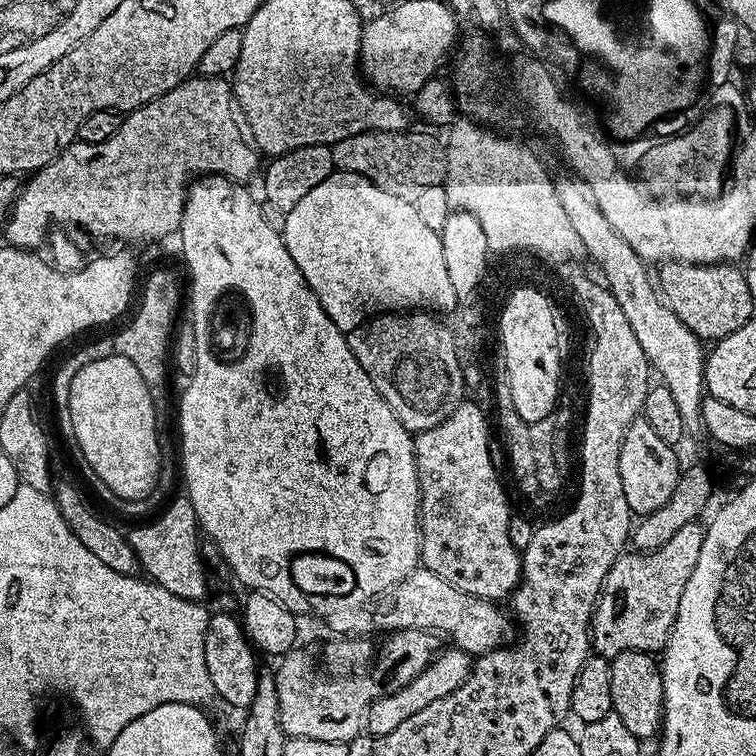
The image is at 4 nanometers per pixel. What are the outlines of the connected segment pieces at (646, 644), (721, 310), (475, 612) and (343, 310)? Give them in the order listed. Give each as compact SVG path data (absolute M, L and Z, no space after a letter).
M703 523L687 524L670 542L653 552L628 550L616 559L614 566L610 566L610 574L606 574L593 610L591 647L595 655L611 658L623 652L656 654L663 649L678 618L678 593L686 590L690 574L698 566L705 531Z
M672 258L667 261L669 264L664 264L660 268L660 280L658 276L658 292L662 297L665 304L667 304L670 310L674 310L674 314L678 314L678 318L682 318L684 325L695 334L696 337L702 342L715 342L726 338L730 334L734 334L734 330L738 330L748 320L753 319L754 312L752 312L752 304L754 304L754 298L750 294L750 286L746 286L746 278L743 271L735 263L721 262L718 264L710 264L707 262L695 262L696 264L688 264L692 262L685 262L680 258Z
M417 567L402 582L395 584L383 600L385 610L392 612L387 627L393 632L403 628L417 628L435 632L444 638L449 636L452 639L449 641L455 647L473 658L505 643L504 635L508 632L509 617L506 612L504 617L504 612L500 609L503 607L499 603L466 594L458 590L458 586L450 586L446 578L438 578L438 574L434 574L429 568Z
M337 171L326 178L298 206L283 217L282 235L290 258L302 270L312 292L320 299L326 314L347 334L359 324L377 314L391 314L401 310L427 310L432 314L448 314L458 303L453 283L446 270L442 252L442 238L437 229L422 222L411 199L386 194L374 182L358 174Z

